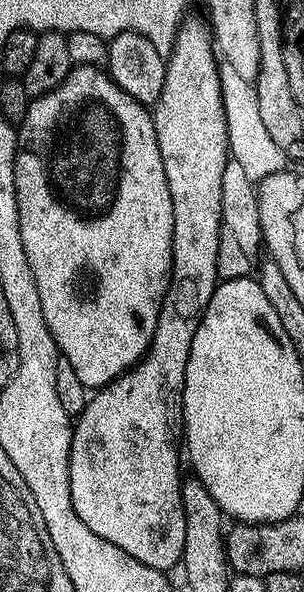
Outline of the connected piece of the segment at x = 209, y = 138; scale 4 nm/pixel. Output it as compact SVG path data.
M186 19L177 30L177 37L173 39L173 46L167 56L165 66L166 78L162 88L162 94L152 109L153 125L155 134L159 142L159 154L163 158L163 168L167 170L167 182L172 192L173 198L173 217L175 226L173 227L173 279L169 285L169 295L161 309L161 316L157 320L157 329L153 335L153 341L149 343L149 350L145 357L139 361L128 372L124 372L118 380L112 380L104 388L94 391L91 399L86 403L81 415L76 417L73 424L73 442L71 444L71 454L69 455L69 481L71 482L71 502L75 506L75 514L83 521L92 532L99 538L119 546L131 558L143 562L147 566L157 568L163 573L168 573L169 568L173 568L182 563L185 559L185 539L187 538L187 522L185 521L185 511L181 501L181 460L183 464L183 417L185 414L185 375L187 374L187 364L191 354L192 342L195 332L199 330L203 314L211 302L213 292L219 283L217 275L217 259L219 258L219 242L223 225L221 222L221 195L223 194L223 170L231 159L228 122L224 112L223 94L220 88L220 70L218 68L219 56L215 51L215 41L211 35L211 28L204 19Z

